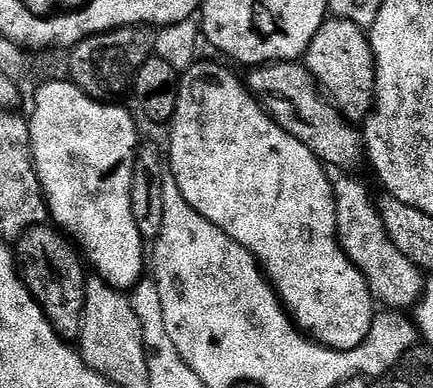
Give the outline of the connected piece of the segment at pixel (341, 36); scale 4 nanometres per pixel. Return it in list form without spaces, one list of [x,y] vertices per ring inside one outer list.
[[[325,20],[324,26],[314,35],[306,54],[306,64],[340,114],[347,121],[363,123],[376,103],[376,57],[372,53],[372,42],[369,34],[352,21],[332,20]]]

